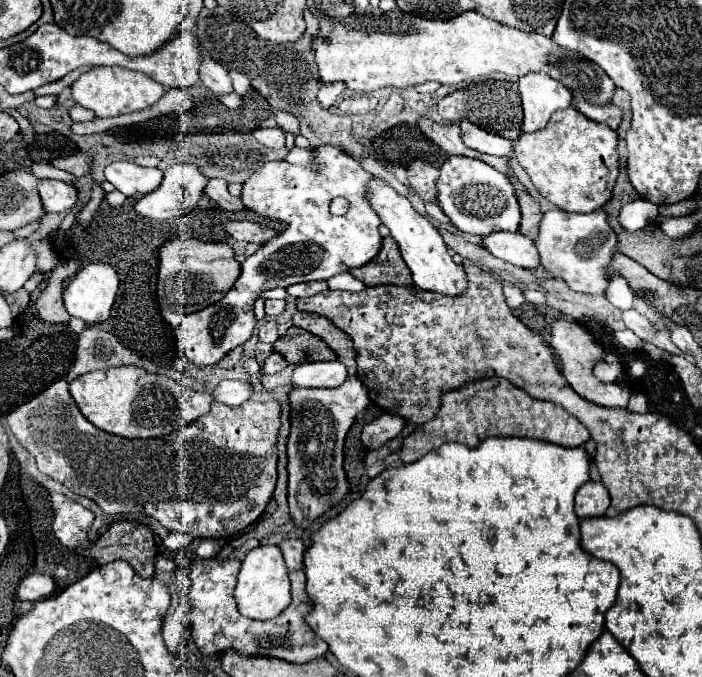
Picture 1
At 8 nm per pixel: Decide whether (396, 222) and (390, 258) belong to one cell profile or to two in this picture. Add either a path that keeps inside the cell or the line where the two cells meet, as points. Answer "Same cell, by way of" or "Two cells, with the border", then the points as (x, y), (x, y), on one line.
Two cells, with the border (391, 235), (398, 244), (405, 264), (407, 264), (411, 271), (413, 285)

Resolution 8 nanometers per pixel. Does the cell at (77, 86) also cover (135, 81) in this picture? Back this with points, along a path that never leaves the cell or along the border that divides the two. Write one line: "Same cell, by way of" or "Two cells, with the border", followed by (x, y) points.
Same cell, by way of (92, 80), (130, 80)

